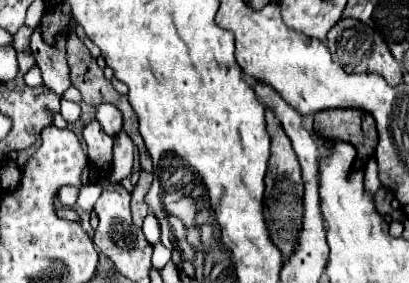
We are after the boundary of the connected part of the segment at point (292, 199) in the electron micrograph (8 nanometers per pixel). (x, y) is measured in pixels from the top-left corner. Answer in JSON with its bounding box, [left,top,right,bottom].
[264,108,304,258]

